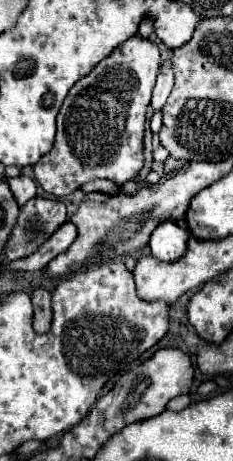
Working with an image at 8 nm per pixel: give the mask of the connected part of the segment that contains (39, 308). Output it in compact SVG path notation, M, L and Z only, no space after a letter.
M34 289L30 297L34 305L34 329L46 333L52 325L52 293L46 289Z

